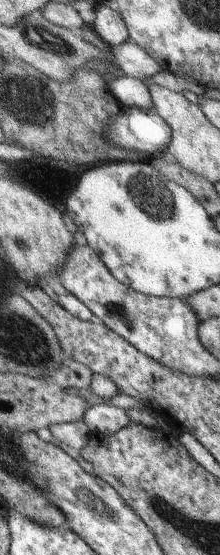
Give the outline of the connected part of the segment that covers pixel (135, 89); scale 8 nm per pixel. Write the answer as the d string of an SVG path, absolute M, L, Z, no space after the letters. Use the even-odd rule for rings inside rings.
M124 75L110 84L110 90L117 105L154 110L151 93L143 81Z

